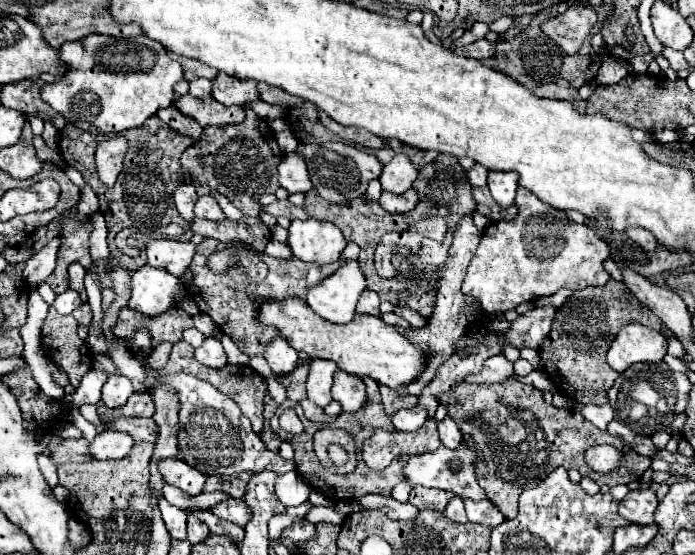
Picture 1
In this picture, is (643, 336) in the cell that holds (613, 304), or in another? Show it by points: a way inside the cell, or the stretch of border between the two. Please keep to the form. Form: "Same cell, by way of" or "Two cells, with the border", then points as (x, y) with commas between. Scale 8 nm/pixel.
Two cells, with the border (607, 356), (608, 350), (618, 332), (624, 326), (634, 322), (639, 322), (640, 324), (648, 325), (648, 328), (661, 331), (668, 339)

